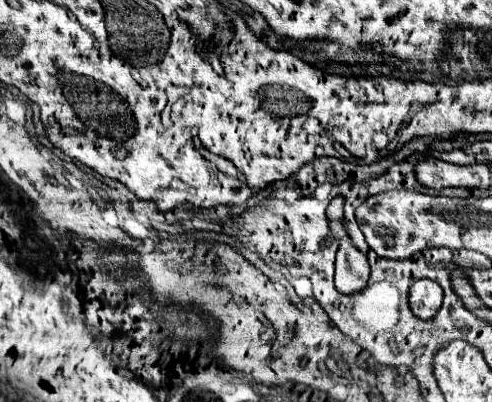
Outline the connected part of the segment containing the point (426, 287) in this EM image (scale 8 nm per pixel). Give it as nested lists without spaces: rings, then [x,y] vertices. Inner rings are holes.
[[[420,279],[410,289],[410,309],[420,319],[432,319],[440,309],[444,293],[438,283]]]

